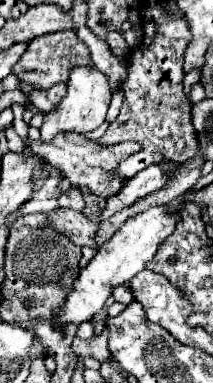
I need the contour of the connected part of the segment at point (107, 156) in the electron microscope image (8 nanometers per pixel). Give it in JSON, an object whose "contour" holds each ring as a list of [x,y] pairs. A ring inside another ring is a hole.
{"contour":[[[66,134],[66,136],[56,136],[52,142],[40,142],[40,140],[30,140],[30,146],[34,150],[36,156],[44,158],[48,164],[52,164],[54,168],[62,170],[62,174],[76,186],[76,188],[90,188],[96,196],[104,196],[110,198],[116,192],[122,190],[122,186],[126,184],[126,178],[118,176],[114,170],[118,168],[118,164],[122,160],[126,160],[128,156],[136,154],[138,150],[142,150],[142,146],[138,142],[122,142],[122,144],[112,144],[112,146],[100,146],[94,140],[84,138],[82,134]]]}

